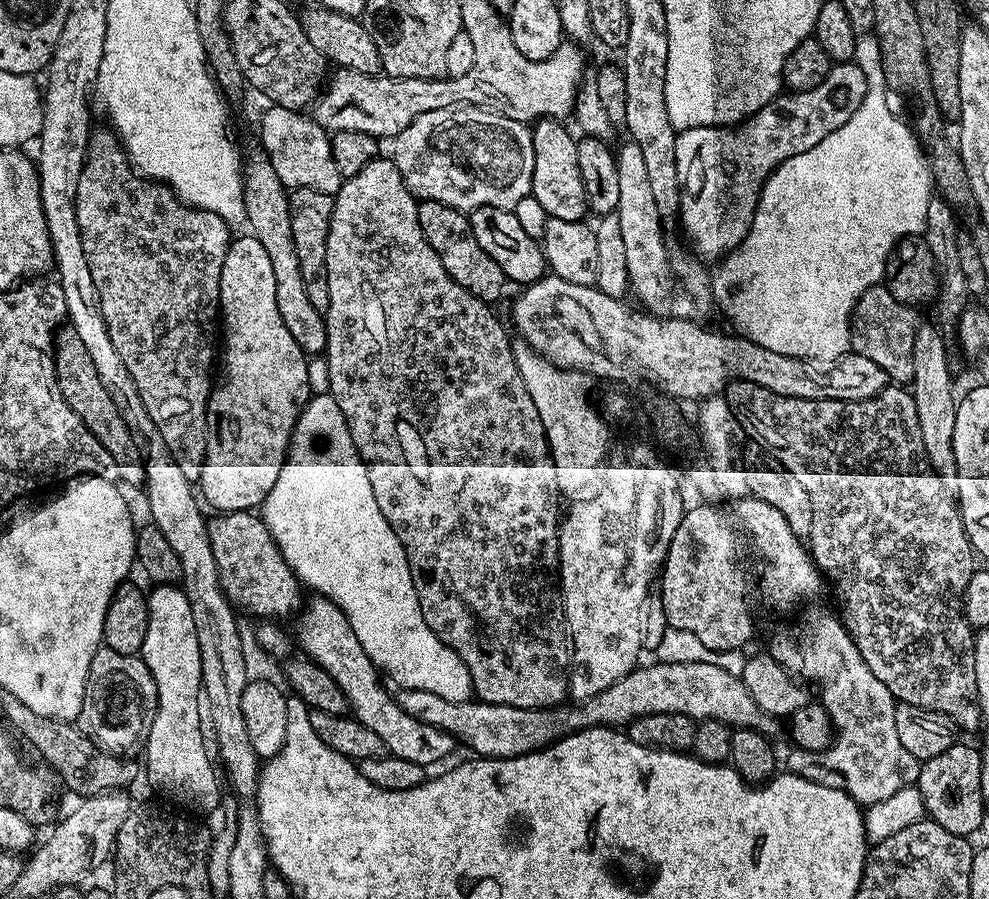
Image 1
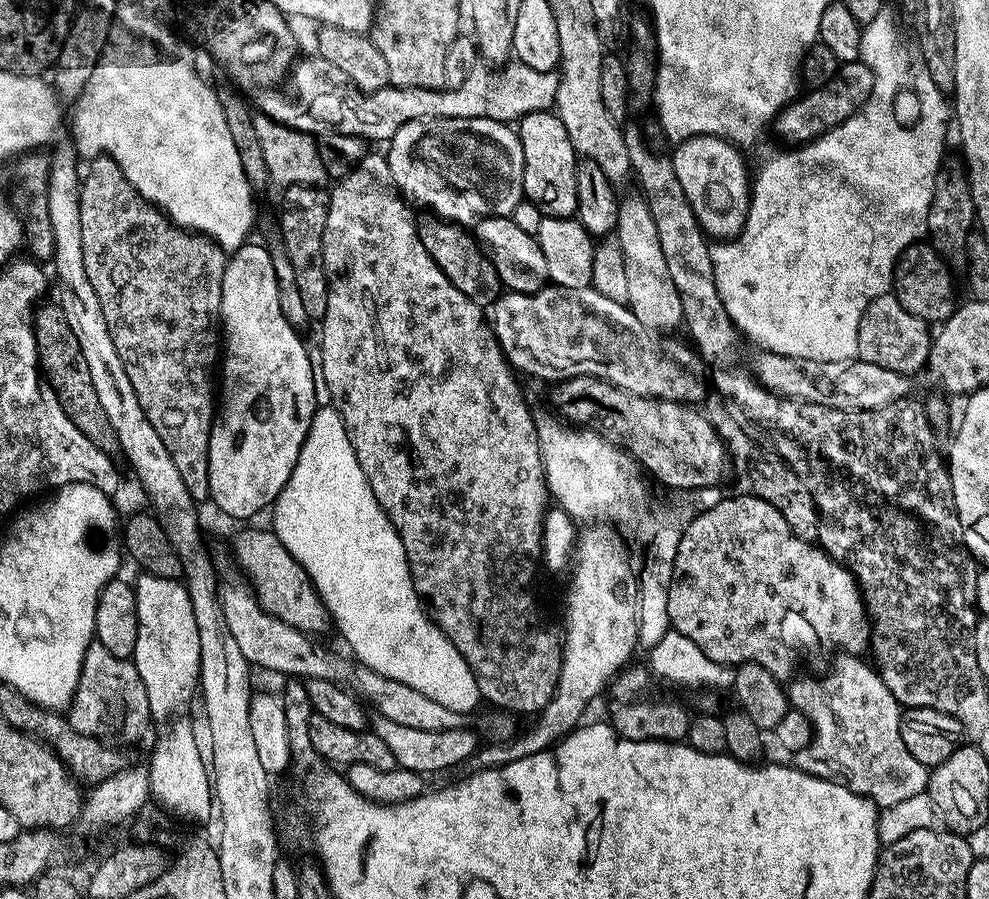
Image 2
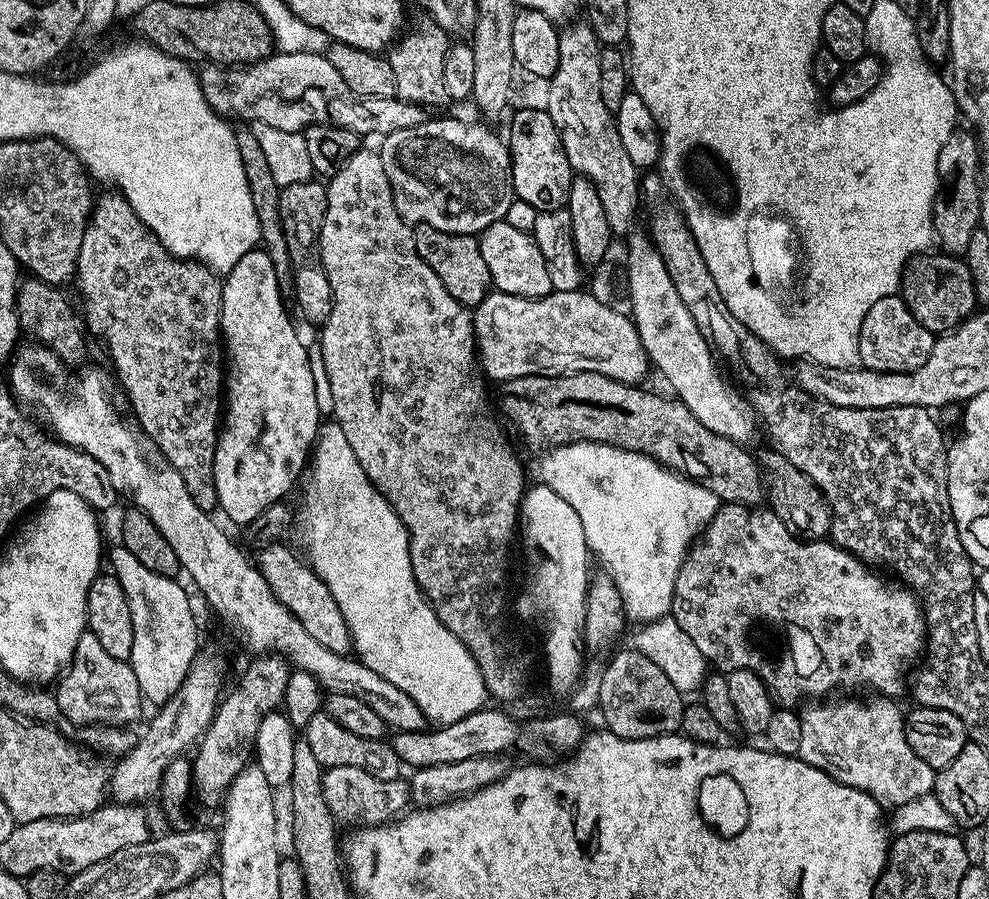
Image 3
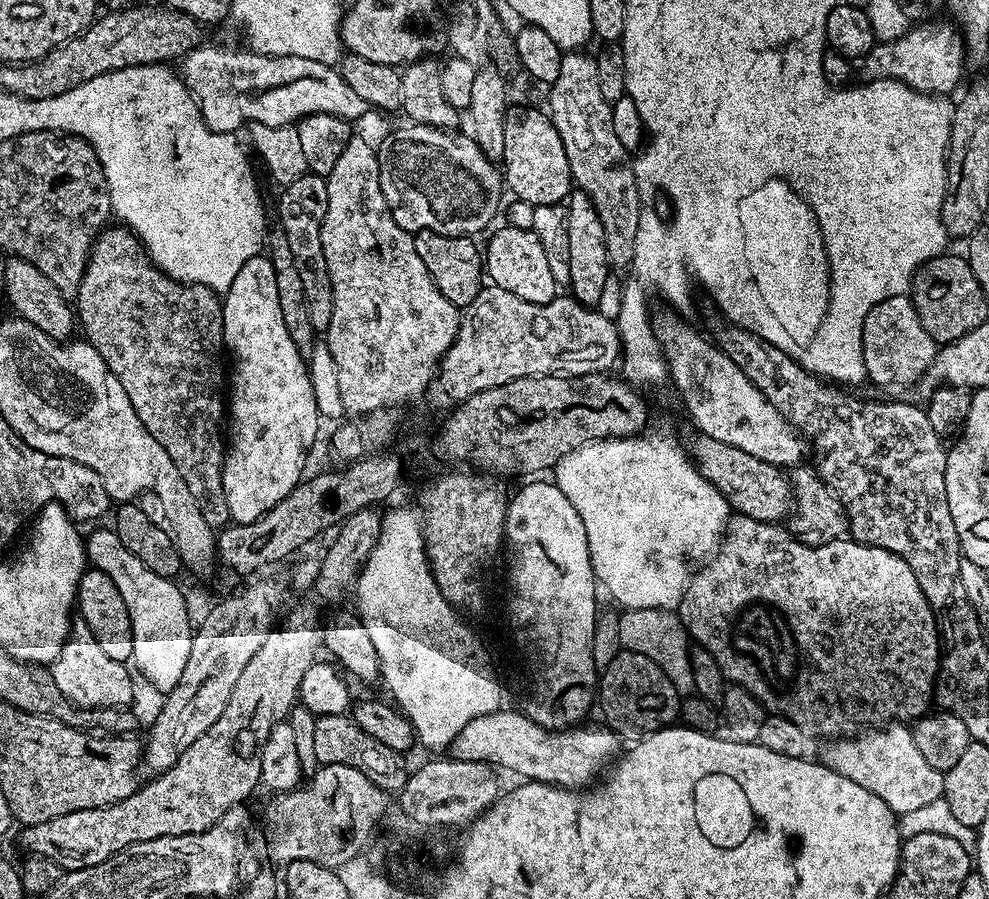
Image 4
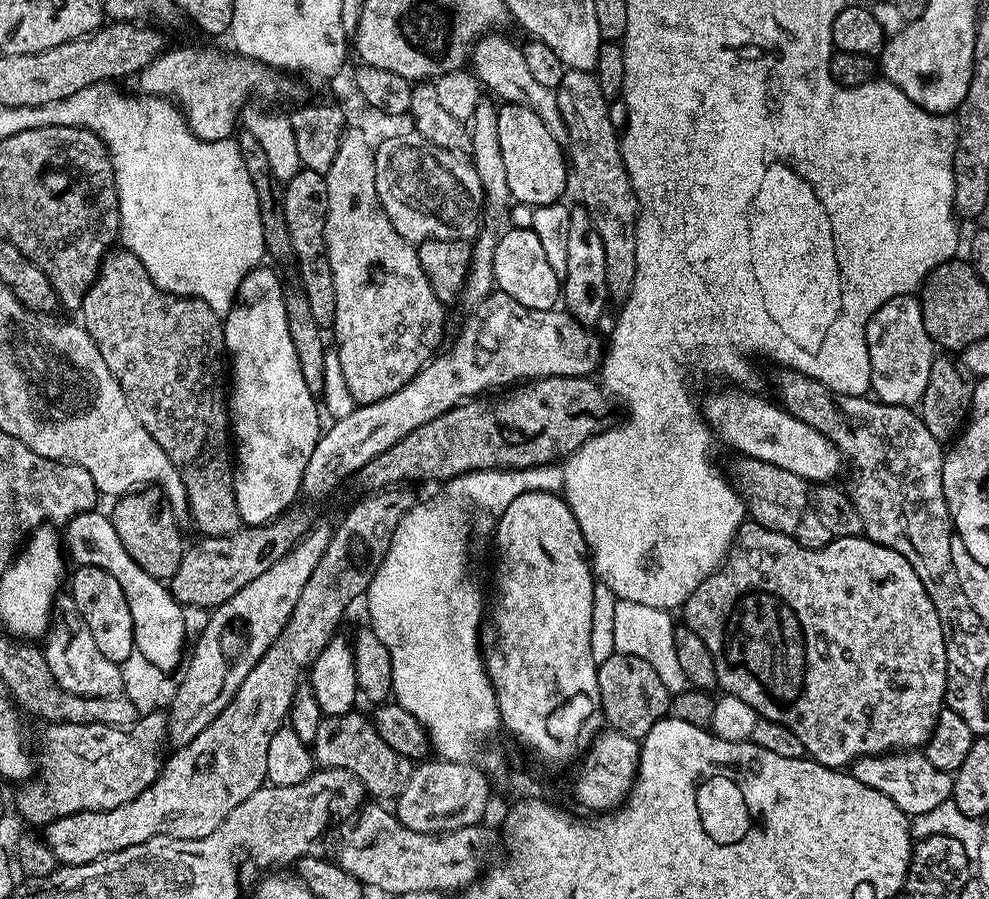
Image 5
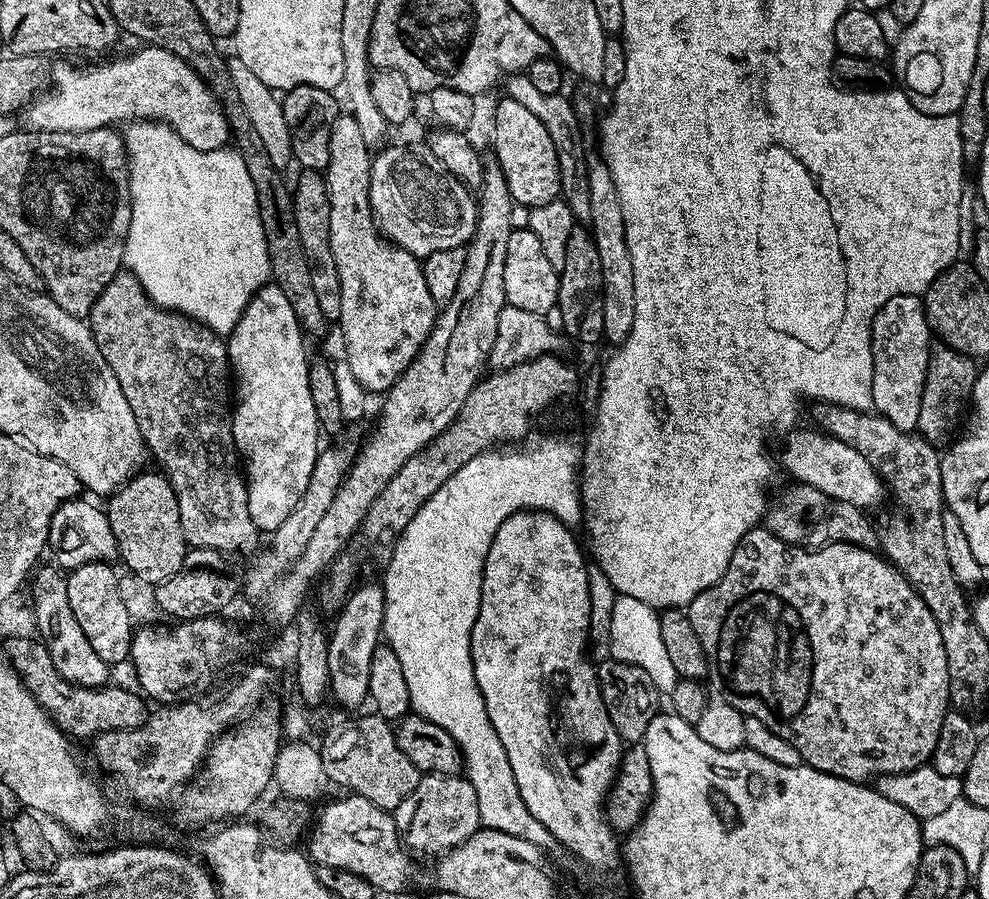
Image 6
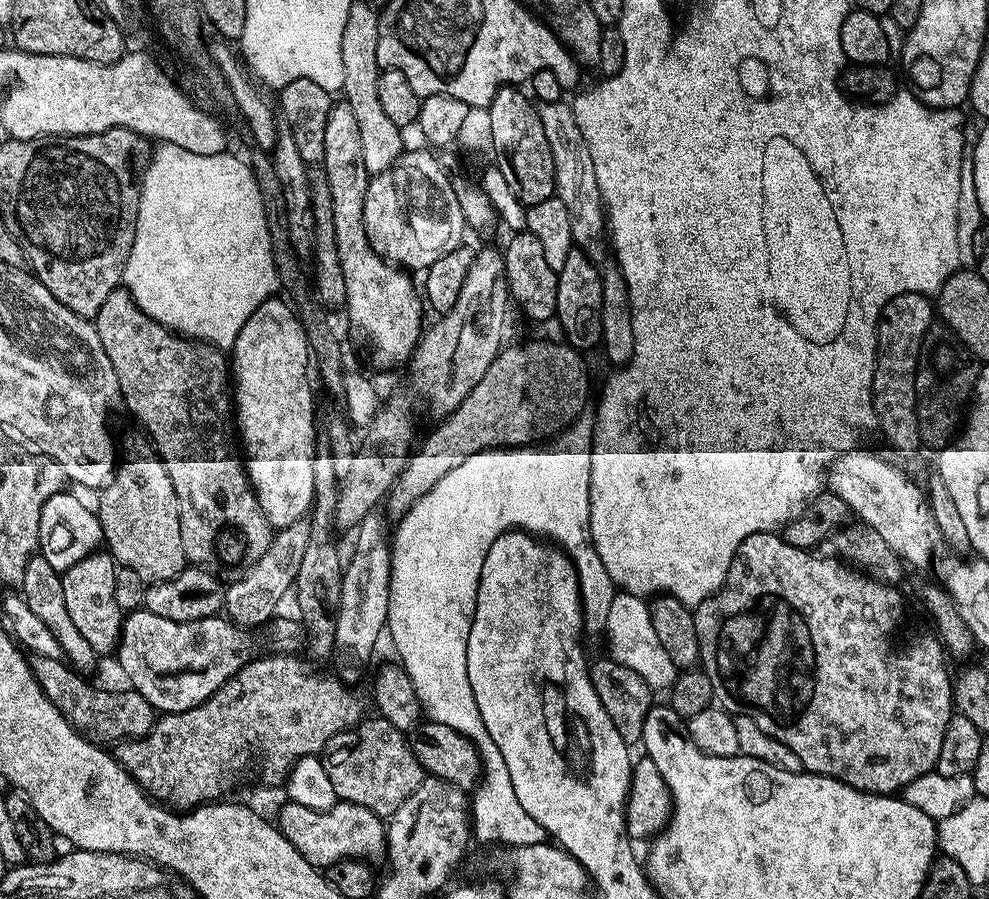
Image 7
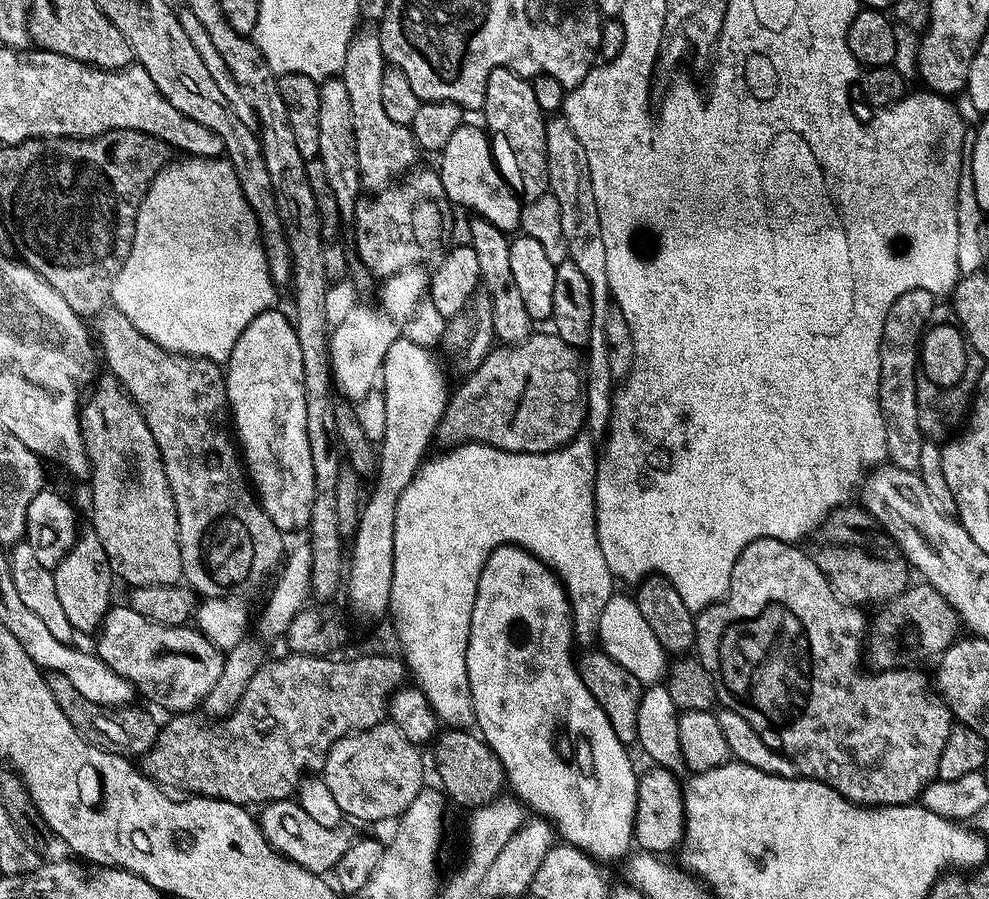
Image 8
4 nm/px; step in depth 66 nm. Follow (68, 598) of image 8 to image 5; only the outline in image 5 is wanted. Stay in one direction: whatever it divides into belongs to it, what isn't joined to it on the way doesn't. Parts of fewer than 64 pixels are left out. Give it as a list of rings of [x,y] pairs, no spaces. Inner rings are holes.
[[[92,564],[77,567],[75,571],[70,576],[70,594],[74,598],[78,614],[82,614],[82,622],[86,622],[86,627],[90,629],[90,635],[103,656],[110,658],[110,662],[115,664],[125,664],[132,652],[136,651],[136,643],[134,618],[130,618],[130,602],[126,602],[122,586],[118,586],[118,582],[111,574],[106,574],[106,570],[95,568]]]

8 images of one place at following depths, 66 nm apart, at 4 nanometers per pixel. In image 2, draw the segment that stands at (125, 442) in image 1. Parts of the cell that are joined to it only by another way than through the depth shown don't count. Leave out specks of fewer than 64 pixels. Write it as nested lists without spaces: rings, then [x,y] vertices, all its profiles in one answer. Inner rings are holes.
[[[59,303],[43,304],[35,309],[32,317],[36,349],[40,355],[39,367],[74,426],[78,426],[78,430],[82,430],[82,434],[86,434],[86,438],[90,438],[95,444],[107,445],[107,440],[110,440],[108,419],[98,402],[98,394],[94,394],[90,370],[86,370],[86,358],[82,358],[78,338],[74,338],[74,330],[70,330],[70,322],[66,322],[66,314],[62,314]]]

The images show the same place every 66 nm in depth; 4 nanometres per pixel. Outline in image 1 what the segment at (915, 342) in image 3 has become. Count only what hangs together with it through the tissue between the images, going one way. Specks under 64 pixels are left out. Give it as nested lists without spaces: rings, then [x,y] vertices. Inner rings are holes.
[[[877,286],[866,290],[866,294],[862,294],[862,298],[856,300],[856,308],[852,312],[851,351],[862,354],[866,358],[870,358],[870,362],[882,366],[882,370],[886,370],[889,381],[900,386],[907,385],[914,374],[914,342],[918,321],[916,322],[916,316],[912,312],[915,311],[909,305],[898,302],[898,298],[894,298],[894,294],[890,294],[887,286]]]

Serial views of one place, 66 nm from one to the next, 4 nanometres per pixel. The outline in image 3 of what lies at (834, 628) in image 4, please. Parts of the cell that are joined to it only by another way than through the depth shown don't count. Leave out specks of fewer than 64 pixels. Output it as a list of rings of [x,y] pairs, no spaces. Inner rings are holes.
[[[724,504],[717,508],[714,518],[704,527],[692,549],[684,559],[682,570],[674,586],[674,598],[670,602],[670,616],[690,634],[690,642],[702,650],[704,659],[713,669],[727,674],[734,670],[746,670],[758,674],[768,688],[768,695],[779,707],[795,709],[799,700],[811,701],[813,698],[824,698],[827,692],[832,692],[841,684],[844,688],[869,688],[872,694],[889,698],[900,698],[905,695],[906,680],[904,675],[913,671],[914,665],[921,659],[928,639],[928,623],[924,620],[924,610],[912,589],[899,583],[887,584],[880,576],[875,576],[873,569],[845,548],[839,548],[827,539],[800,540],[778,518],[775,512],[764,506],[750,504]]]

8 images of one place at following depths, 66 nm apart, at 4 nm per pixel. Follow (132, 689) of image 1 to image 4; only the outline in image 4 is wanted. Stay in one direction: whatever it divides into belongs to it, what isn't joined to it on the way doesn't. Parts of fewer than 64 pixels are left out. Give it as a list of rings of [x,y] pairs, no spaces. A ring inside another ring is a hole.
[[[79,618],[73,619],[72,628],[68,631],[66,642],[58,654],[58,658],[53,660],[50,665],[50,671],[54,678],[54,686],[62,690],[62,694],[70,703],[77,708],[123,708],[127,709],[132,703],[131,684],[133,673],[128,664],[119,664],[114,662],[114,658],[108,657],[104,651],[98,647],[98,642],[94,634],[90,634],[90,626]]]

